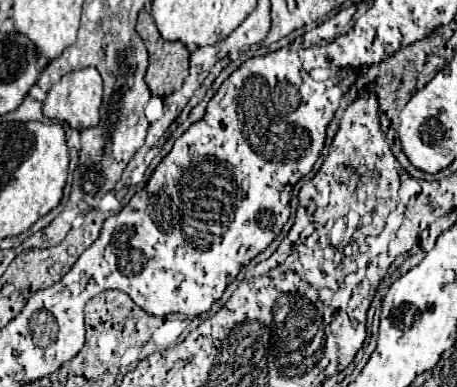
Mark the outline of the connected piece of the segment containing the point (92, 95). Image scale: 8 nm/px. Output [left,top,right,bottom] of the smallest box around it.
[42,67,102,129]

